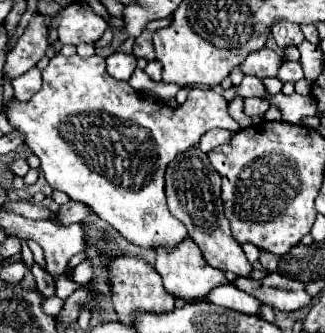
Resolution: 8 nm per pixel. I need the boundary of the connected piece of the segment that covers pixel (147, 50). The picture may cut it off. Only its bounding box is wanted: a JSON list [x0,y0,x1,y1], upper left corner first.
[133,17,171,61]

